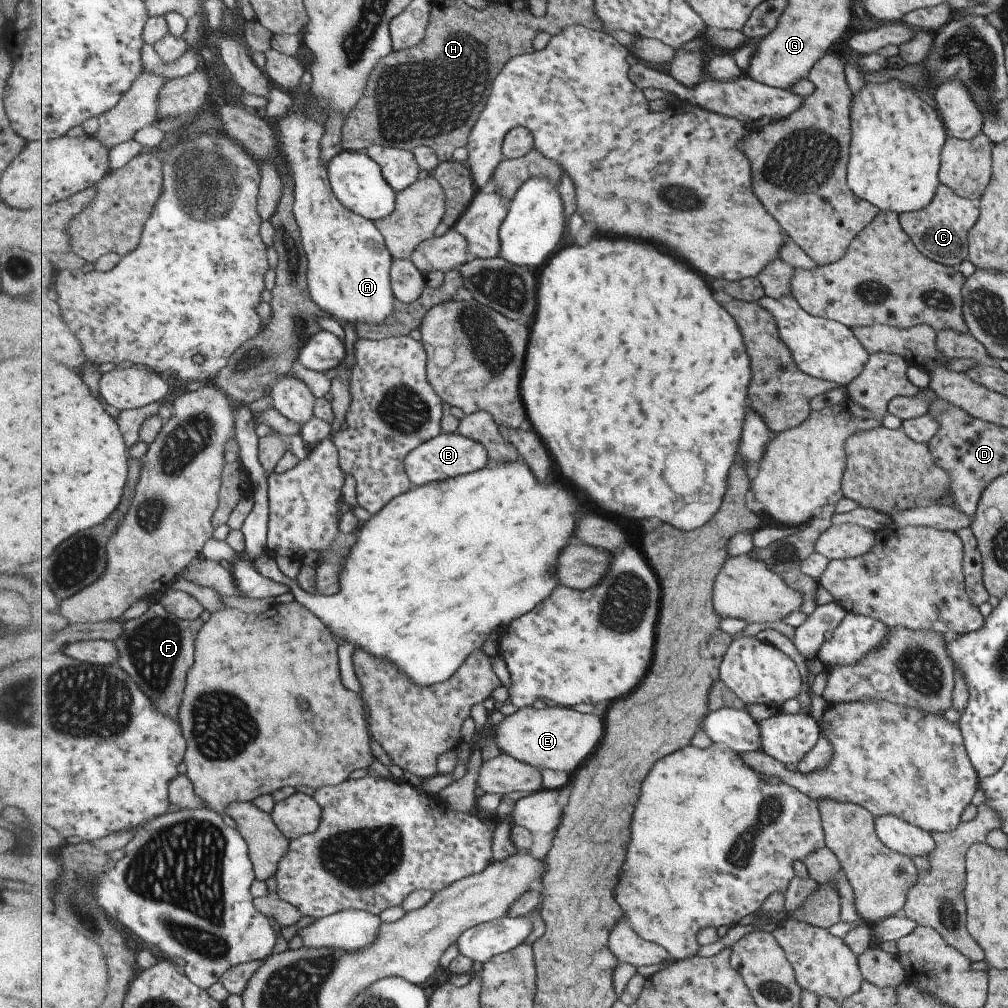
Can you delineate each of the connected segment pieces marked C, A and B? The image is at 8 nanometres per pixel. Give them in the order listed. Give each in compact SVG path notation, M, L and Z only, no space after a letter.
M938 184L926 207L899 214L898 221L903 232L923 256L949 268L958 269L961 262L965 262L968 252L966 236L977 217L978 208L974 202L957 196L948 186Z
M305 109L293 110L279 119L276 134L288 170L293 171L294 213L310 262L308 292L311 298L328 316L353 323L359 330L363 324L385 323L397 302L390 277L395 258L378 225L343 206L334 193L329 164L322 157L326 125L312 119Z
M442 432L434 439L428 440L414 451L411 451L406 458L407 474L413 481L413 485L417 487L480 471L487 465L491 465L488 448L481 441L463 436L459 432Z

